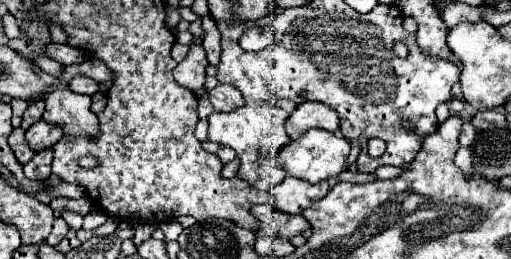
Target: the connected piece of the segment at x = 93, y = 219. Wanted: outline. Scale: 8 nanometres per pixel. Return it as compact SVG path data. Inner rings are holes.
M90 212L90 214L86 214L86 216L84 216L84 224L82 224L82 228L92 230L92 228L102 226L106 220L108 220L108 216L106 216L106 214L96 214L96 212Z

